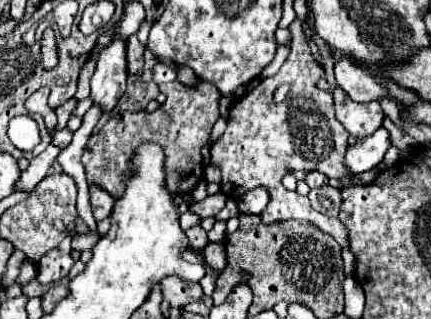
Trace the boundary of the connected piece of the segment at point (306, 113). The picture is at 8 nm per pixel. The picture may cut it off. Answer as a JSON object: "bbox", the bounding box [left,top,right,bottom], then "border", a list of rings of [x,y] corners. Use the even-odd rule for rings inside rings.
{"bbox":[212,18,352,250],"border":[[[296,18],[290,24],[290,56],[282,64],[280,72],[272,78],[262,80],[248,96],[236,100],[230,110],[226,132],[212,144],[212,164],[222,170],[222,192],[232,198],[240,198],[244,192],[258,188],[260,184],[268,188],[270,202],[262,212],[262,220],[282,222],[290,218],[308,220],[322,232],[330,234],[344,250],[348,248],[348,228],[338,220],[312,208],[307,196],[290,191],[280,184],[282,176],[288,170],[318,170],[326,176],[336,176],[338,180],[344,176],[352,176],[344,162],[344,154],[348,150],[348,132],[338,124],[334,116],[332,94],[326,94],[318,88],[318,80],[326,78],[322,64],[314,58],[304,28],[304,20]],[[280,84],[290,84],[292,90],[282,104],[272,102],[272,94]]]}

